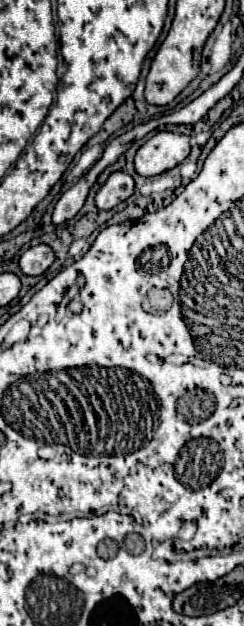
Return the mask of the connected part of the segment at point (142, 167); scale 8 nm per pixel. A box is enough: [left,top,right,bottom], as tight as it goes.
[135,131,191,177]

